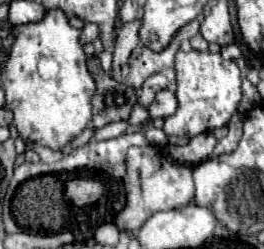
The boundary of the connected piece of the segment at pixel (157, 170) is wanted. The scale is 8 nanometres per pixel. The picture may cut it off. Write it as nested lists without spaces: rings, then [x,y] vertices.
[[[145,145],[145,147],[131,147],[127,153],[125,191],[127,191],[127,205],[117,215],[115,225],[121,231],[123,229],[137,231],[151,213],[185,207],[193,199],[195,185],[191,177],[191,167],[177,165],[167,157],[163,157],[161,151],[157,151],[153,145]]]

